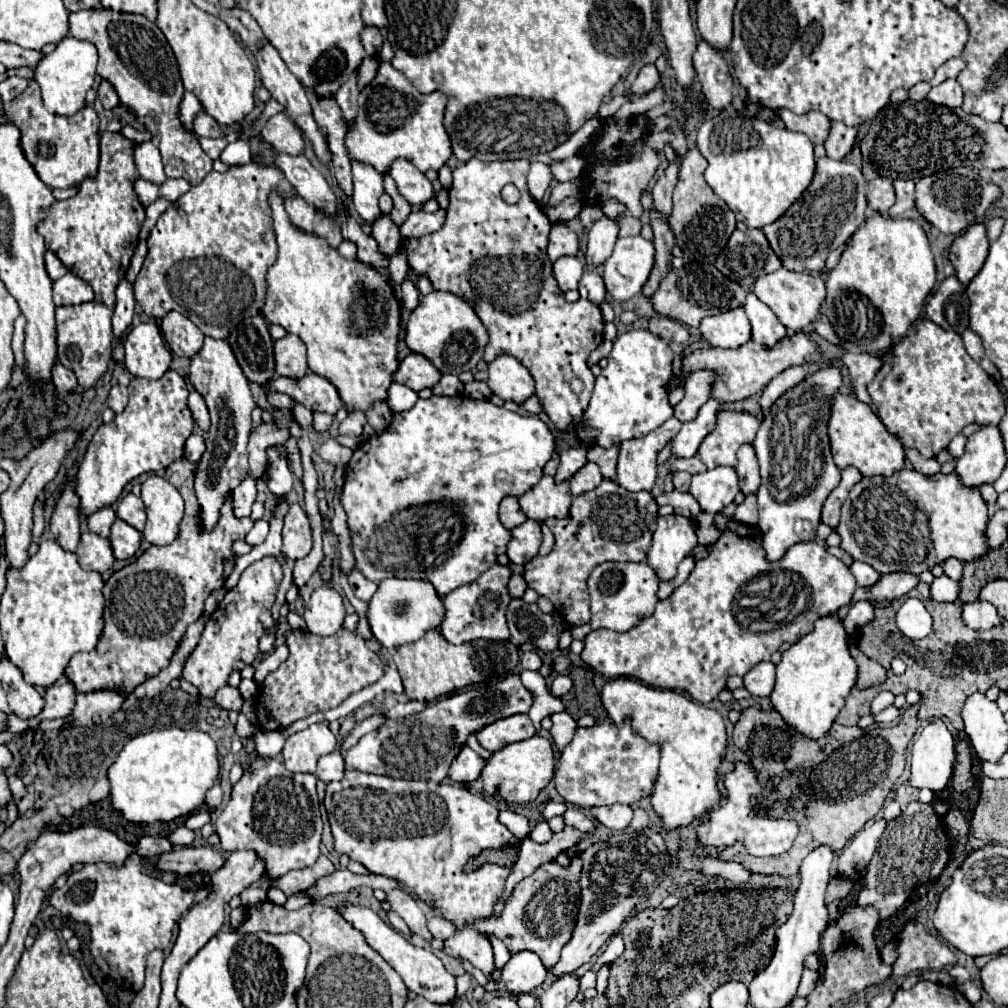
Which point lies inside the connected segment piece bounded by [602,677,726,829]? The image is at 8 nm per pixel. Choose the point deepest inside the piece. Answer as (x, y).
(693, 738)

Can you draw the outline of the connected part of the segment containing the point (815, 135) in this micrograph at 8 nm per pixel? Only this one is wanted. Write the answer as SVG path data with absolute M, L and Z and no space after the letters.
M778 109L778 117L786 125L786 129L800 131L800 133L808 135L814 145L824 143L824 139L828 137L830 119L820 111L810 111L810 113L804 113L804 115L796 115L790 109Z

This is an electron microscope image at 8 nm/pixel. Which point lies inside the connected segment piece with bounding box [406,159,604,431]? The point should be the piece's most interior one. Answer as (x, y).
(493, 255)

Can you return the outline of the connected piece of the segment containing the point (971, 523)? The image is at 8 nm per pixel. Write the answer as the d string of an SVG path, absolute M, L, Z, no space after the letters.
M904 467L890 477L864 477L860 479L848 495L850 499L842 505L842 519L836 527L838 535L842 537L842 549L850 553L856 561L864 561L872 565L876 571L894 573L894 571L908 571L908 573L922 573L932 569L938 563L944 563L950 557L960 561L972 561L986 553L986 523L988 511L986 503L980 497L976 487L968 487L956 477L956 473L944 475L936 473L932 477L914 471L912 467Z

